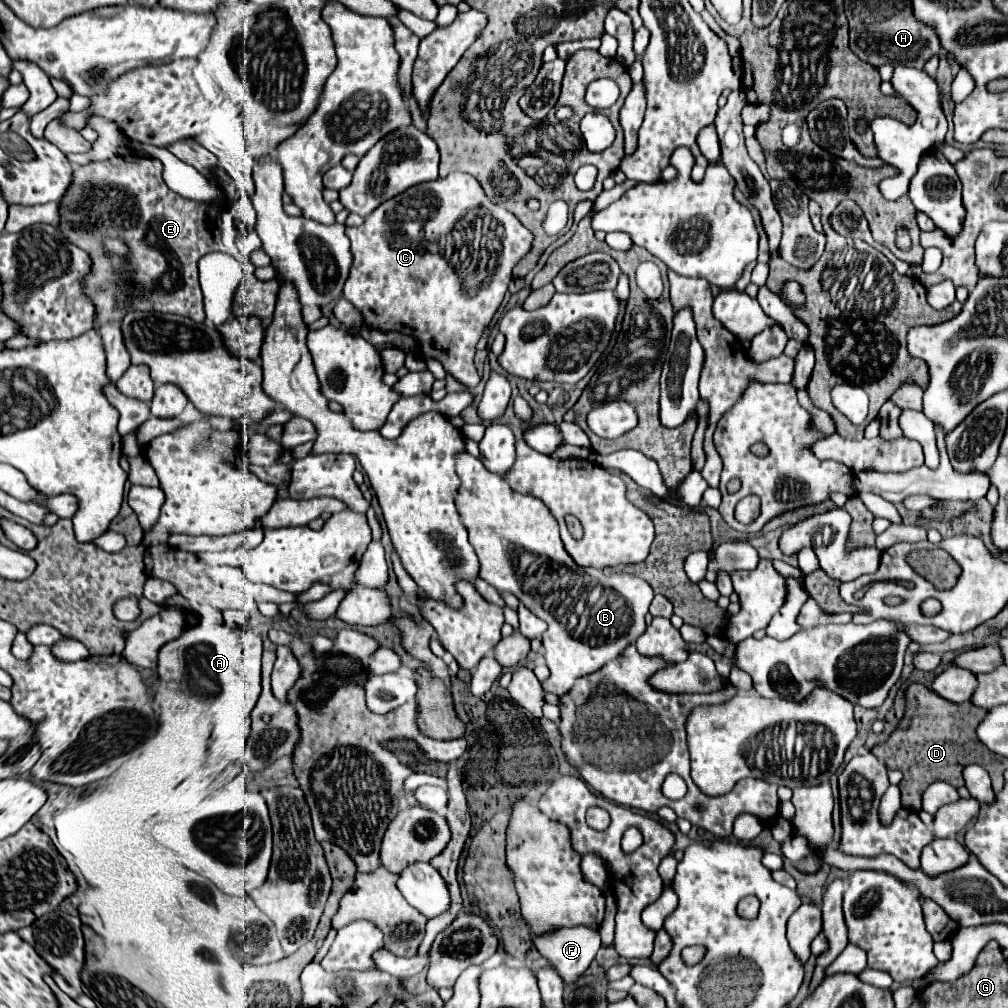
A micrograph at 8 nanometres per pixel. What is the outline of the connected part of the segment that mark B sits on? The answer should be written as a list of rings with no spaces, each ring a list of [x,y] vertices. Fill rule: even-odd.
[[[456,453],[456,473],[460,477],[456,509],[462,515],[462,521],[470,533],[470,543],[480,561],[478,577],[482,577],[500,593],[514,593],[534,615],[548,623],[548,631],[542,635],[546,649],[544,657],[552,673],[542,685],[546,691],[556,695],[566,693],[576,677],[590,675],[608,661],[614,661],[628,647],[628,643],[634,643],[644,633],[644,617],[654,597],[646,581],[628,573],[614,573],[612,577],[606,577],[600,569],[576,565],[562,545],[558,521],[552,517],[550,509],[538,497],[512,491],[504,477],[488,471],[482,461],[470,453]]]

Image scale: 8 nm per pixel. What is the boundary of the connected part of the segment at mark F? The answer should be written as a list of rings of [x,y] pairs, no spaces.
[[[588,927],[558,929],[544,937],[534,935],[536,949],[558,969],[566,985],[576,983],[580,975],[590,967],[600,949],[600,935]]]

